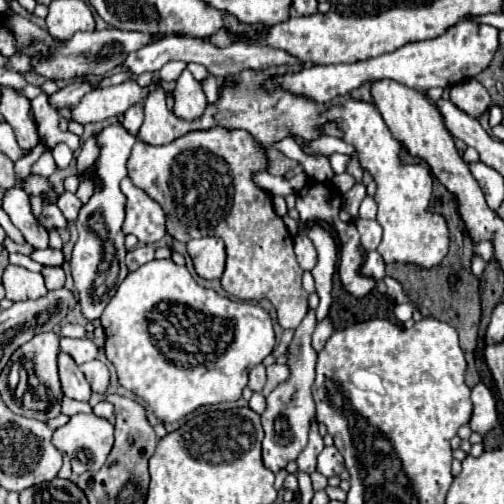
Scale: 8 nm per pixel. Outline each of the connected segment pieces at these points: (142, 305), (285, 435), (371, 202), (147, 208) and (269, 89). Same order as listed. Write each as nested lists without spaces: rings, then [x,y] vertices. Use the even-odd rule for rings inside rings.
[[[153,259],[145,265],[141,265],[137,271],[131,271],[127,273],[127,277],[123,279],[123,283],[119,285],[117,293],[111,297],[109,305],[105,307],[103,315],[101,315],[101,325],[105,329],[105,355],[107,359],[115,365],[117,369],[117,377],[119,377],[119,383],[133,391],[137,397],[145,399],[145,403],[153,409],[153,413],[163,421],[163,423],[173,423],[173,421],[179,421],[181,417],[185,417],[187,413],[195,411],[197,407],[201,405],[211,405],[211,403],[223,403],[223,401],[237,401],[241,397],[241,391],[243,387],[247,385],[247,371],[251,371],[251,367],[259,365],[275,347],[275,333],[273,333],[273,323],[271,323],[271,317],[265,309],[261,309],[259,305],[255,303],[237,303],[237,301],[231,301],[227,297],[221,297],[217,295],[213,289],[205,289],[201,285],[195,283],[195,279],[189,275],[187,267],[179,267],[175,265],[173,261],[169,259]]]
[[[307,311],[301,325],[295,329],[295,337],[293,337],[293,341],[287,349],[289,351],[287,365],[291,367],[291,375],[285,383],[275,387],[267,395],[267,409],[261,415],[261,423],[263,423],[263,429],[265,429],[263,465],[273,473],[279,473],[281,469],[285,469],[285,465],[289,461],[295,461],[299,457],[299,453],[307,445],[309,423],[315,417],[315,403],[311,399],[311,385],[313,385],[313,379],[315,379],[315,361],[317,361],[317,355],[311,347],[311,335],[313,335],[315,325],[317,325],[315,311]]]
[[[365,197],[363,199],[363,203],[361,203],[361,207],[359,207],[359,217],[361,219],[373,219],[377,215],[377,203],[375,203],[375,199],[373,197]]]
[[[127,177],[121,181],[121,191],[127,197],[123,233],[133,233],[139,243],[145,245],[159,241],[167,233],[163,209],[145,191],[135,187]]]
[[[463,21],[457,23],[455,27],[449,27],[443,35],[439,35],[439,39],[405,43],[403,47],[391,53],[383,53],[375,59],[367,59],[351,65],[313,65],[297,73],[273,75],[267,81],[263,81],[261,89],[267,95],[271,95],[275,89],[283,89],[283,91],[291,91],[293,95],[303,95],[315,103],[329,103],[339,95],[349,95],[353,89],[361,87],[363,83],[379,81],[379,79],[393,79],[417,91],[431,89],[431,87],[449,87],[453,83],[471,79],[487,69],[489,61],[493,59],[499,47],[497,33],[499,31],[495,27]]]

